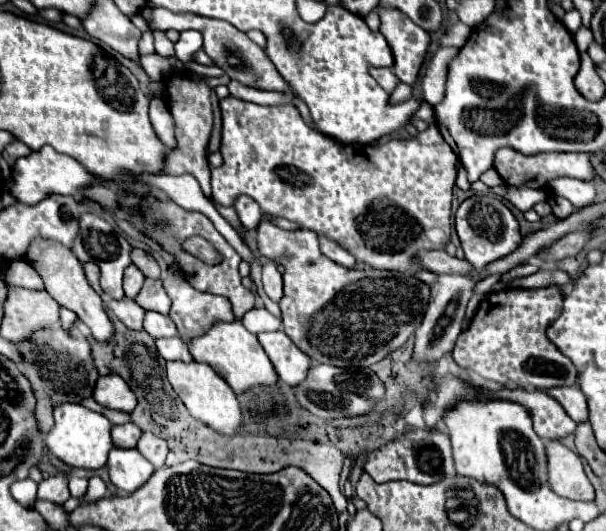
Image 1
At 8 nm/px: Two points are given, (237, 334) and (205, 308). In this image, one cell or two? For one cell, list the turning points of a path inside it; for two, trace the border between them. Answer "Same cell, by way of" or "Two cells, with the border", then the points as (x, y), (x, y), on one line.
Two cells, with the border (189, 344), (192, 340), (195, 340), (197, 337), (205, 335), (205, 333), (208, 332), (208, 330), (214, 324), (222, 322), (235, 322), (238, 320)

